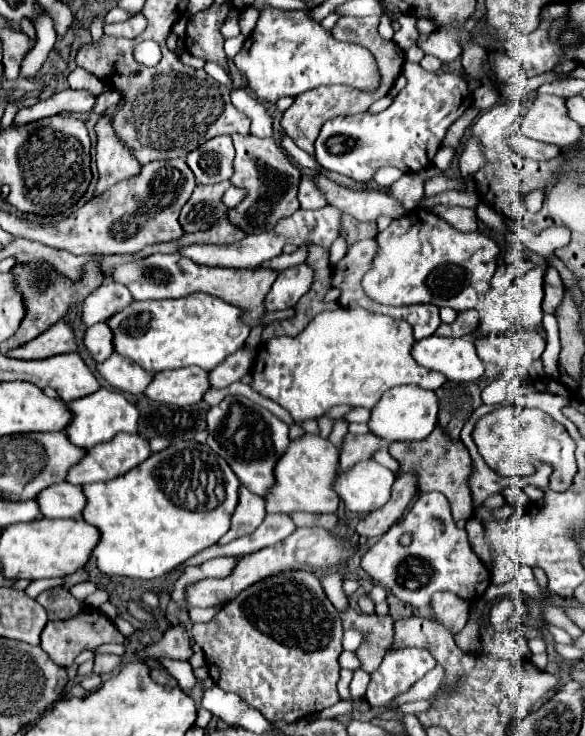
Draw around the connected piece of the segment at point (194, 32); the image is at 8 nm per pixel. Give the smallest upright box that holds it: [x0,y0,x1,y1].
[185,4,231,72]

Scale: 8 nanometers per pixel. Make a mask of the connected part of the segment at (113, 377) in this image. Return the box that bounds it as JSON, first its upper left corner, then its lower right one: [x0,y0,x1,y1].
[97,352,153,394]

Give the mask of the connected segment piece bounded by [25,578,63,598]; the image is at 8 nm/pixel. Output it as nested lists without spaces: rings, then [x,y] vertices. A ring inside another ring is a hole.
[[[53,578],[53,580],[33,580],[33,582],[25,588],[25,594],[27,594],[29,598],[35,598],[37,594],[41,594],[43,590],[53,588],[53,586],[63,586],[63,580],[61,580],[61,578]]]

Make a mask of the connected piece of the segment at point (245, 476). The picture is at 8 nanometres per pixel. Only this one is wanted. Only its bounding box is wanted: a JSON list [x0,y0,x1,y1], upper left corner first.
[207,396,289,496]

